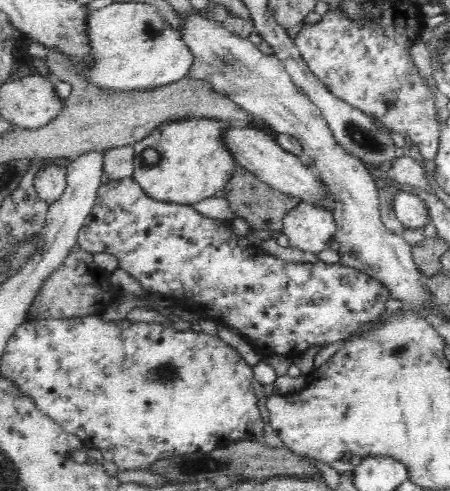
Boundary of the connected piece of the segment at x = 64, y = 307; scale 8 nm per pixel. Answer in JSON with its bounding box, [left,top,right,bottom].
[25,242,123,319]

